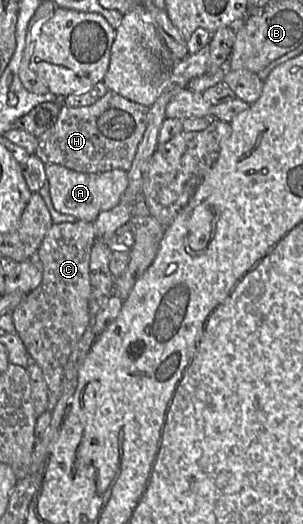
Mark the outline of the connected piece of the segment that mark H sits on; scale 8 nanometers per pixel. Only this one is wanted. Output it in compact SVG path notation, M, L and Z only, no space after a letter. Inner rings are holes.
M108 91L94 104L82 107L63 105L55 125L38 137L34 155L45 164L58 164L81 173L101 173L114 169L128 171L148 124L150 108Z

